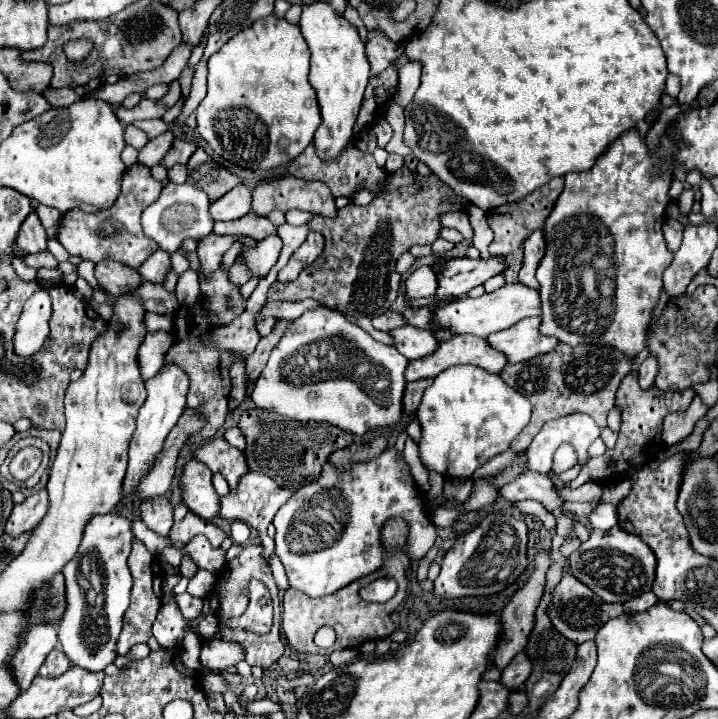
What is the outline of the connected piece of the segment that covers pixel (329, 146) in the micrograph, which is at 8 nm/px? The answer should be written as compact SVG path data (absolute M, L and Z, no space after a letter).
M324 3L302 9L300 29L312 51L310 83L318 95L322 113L322 123L314 135L314 149L316 155L324 161L338 161L342 151L352 143L358 109L370 79L370 65L364 53L364 43L360 41L356 29Z

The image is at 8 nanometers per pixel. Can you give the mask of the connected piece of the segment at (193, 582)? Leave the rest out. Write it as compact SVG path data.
M198 569L198 573L190 579L188 585L188 593L192 597L204 597L206 593L213 591L216 584L216 574L206 571L206 569Z

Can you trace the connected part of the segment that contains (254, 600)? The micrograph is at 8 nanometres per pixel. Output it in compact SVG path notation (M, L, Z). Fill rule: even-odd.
M252 581L248 587L248 609L240 617L230 621L230 627L248 629L258 634L266 634L273 623L272 600L268 597L268 589L260 581Z

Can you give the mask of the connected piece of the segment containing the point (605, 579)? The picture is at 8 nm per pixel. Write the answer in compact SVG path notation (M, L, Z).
M618 525L606 533L594 529L568 559L568 571L590 589L650 589L654 581L656 557L652 549L640 537L626 533Z

